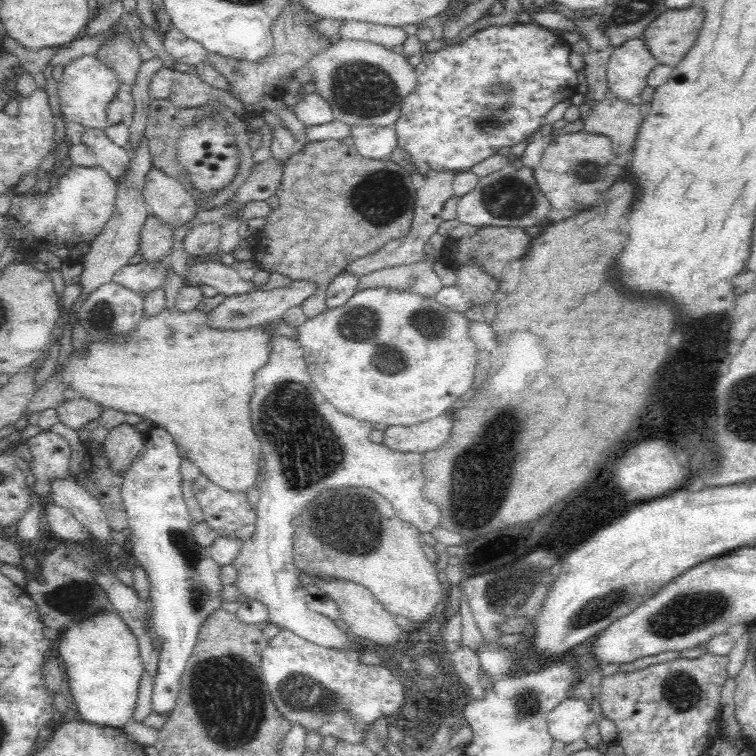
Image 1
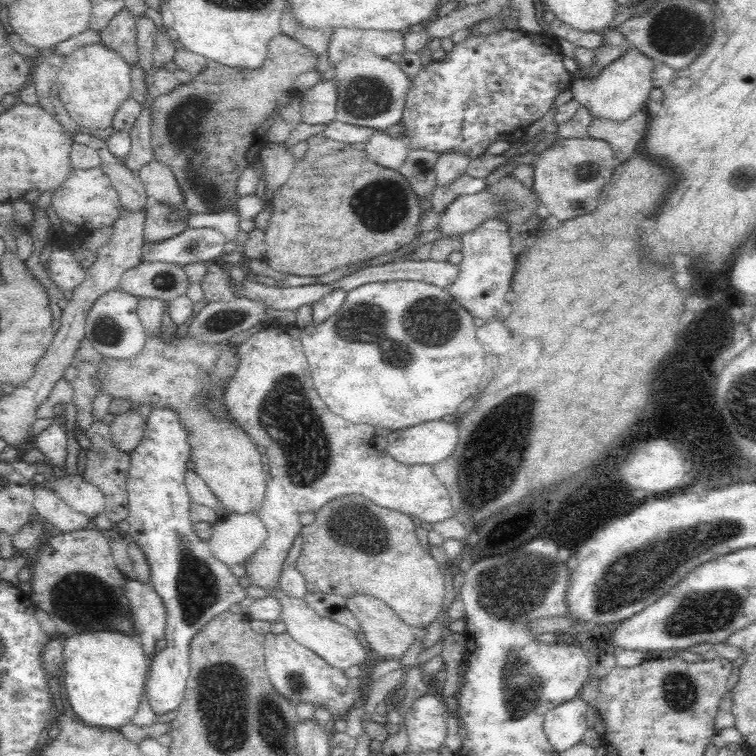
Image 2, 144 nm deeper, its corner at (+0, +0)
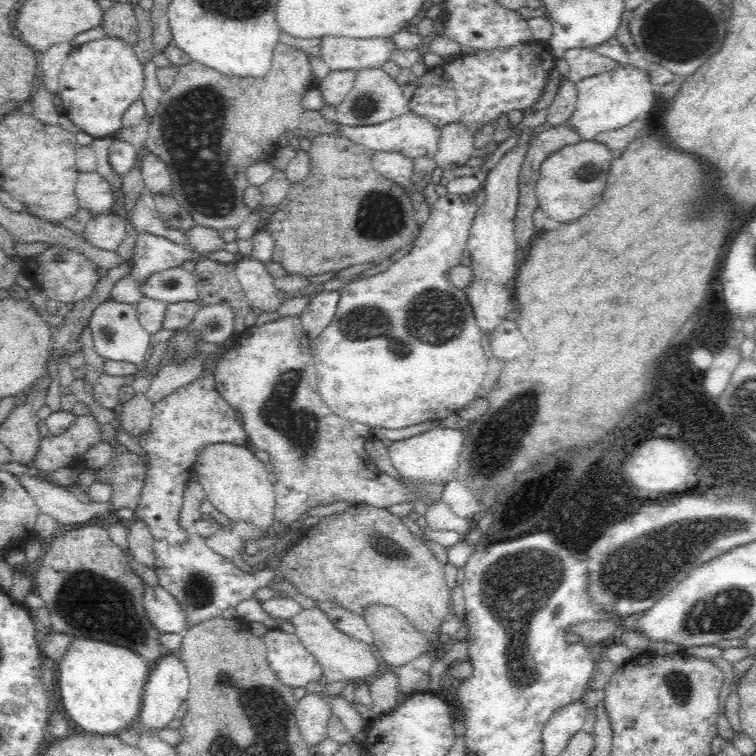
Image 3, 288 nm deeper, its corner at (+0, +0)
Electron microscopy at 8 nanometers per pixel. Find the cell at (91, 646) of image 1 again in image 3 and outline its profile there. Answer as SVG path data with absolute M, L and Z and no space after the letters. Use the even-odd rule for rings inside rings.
M72 638L70 648L66 650L66 654L58 660L58 686L60 686L60 700L64 704L66 714L70 716L70 720L90 732L90 734L120 734L122 730L132 730L136 724L136 718L140 716L142 710L142 696L144 696L144 688L148 682L152 668L132 650L124 648L124 646L116 646L116 644L108 644L108 642L92 642L92 640L76 640Z

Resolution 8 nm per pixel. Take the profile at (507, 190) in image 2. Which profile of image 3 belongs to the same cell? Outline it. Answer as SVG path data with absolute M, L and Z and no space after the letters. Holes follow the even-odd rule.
M456 194L440 196L406 256L388 264L388 270L350 282L340 290L340 302L332 324L320 338L310 342L320 396L334 414L370 428L400 430L432 420L430 416L436 408L462 410L478 398L478 390L488 372L490 352L466 292L448 280L448 272L462 266L462 254L468 248L470 226L476 212L474 202L464 202Z

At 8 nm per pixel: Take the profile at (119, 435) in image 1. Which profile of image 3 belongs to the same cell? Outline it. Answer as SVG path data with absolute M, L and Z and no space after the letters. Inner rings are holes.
M136 392L134 398L130 398L124 408L122 414L118 416L120 426L124 428L124 432L130 432L132 436L140 438L142 432L146 432L152 426L152 414L154 414L154 404L146 392Z

